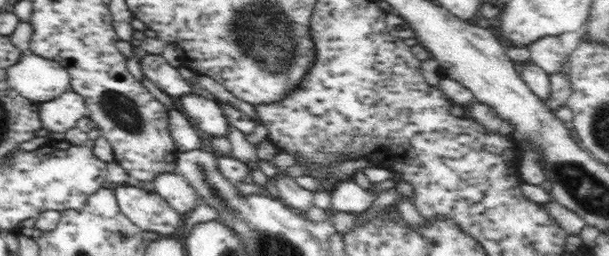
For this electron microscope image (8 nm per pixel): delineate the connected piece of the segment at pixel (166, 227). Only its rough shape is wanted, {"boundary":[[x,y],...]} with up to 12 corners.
{"boundary":[[127,184],[120,210],[144,232],[164,236],[184,216],[158,193]]}

